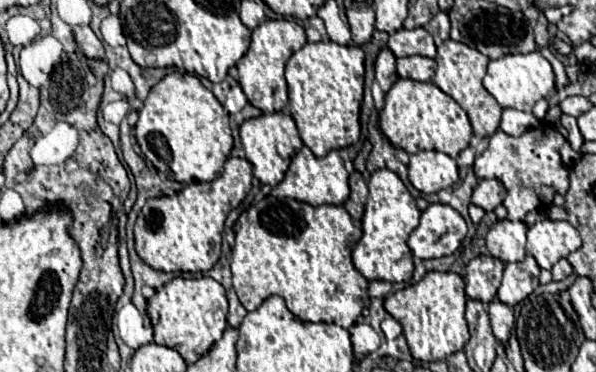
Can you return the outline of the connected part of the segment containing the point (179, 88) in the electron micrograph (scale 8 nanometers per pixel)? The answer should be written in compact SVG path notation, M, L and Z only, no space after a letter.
M179 71L165 75L149 91L139 111L135 139L141 157L177 183L215 181L223 173L229 151L233 149L229 113L195 75Z

